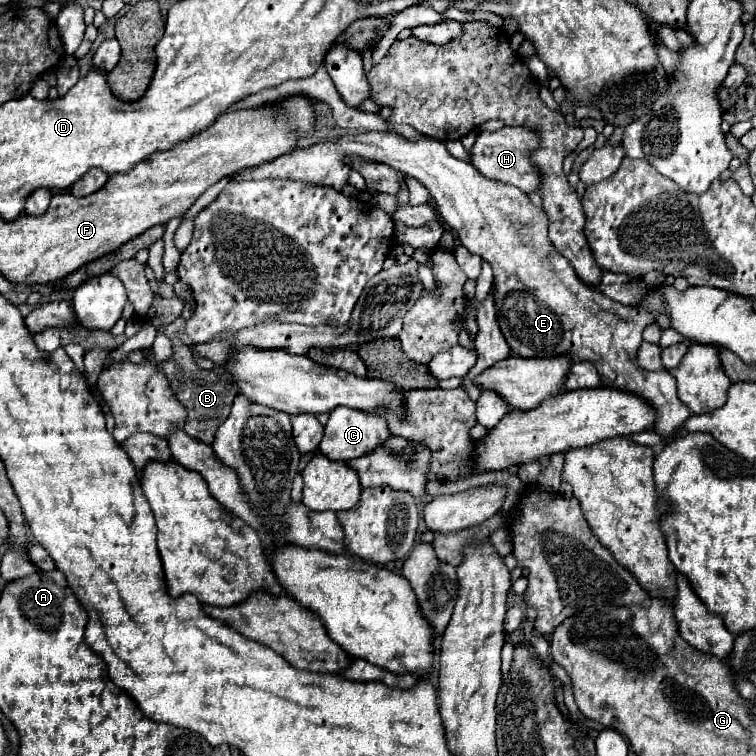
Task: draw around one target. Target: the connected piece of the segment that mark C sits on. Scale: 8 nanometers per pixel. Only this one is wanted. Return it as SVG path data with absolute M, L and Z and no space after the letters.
M339 406L329 414L329 422L325 426L325 434L319 444L319 452L329 456L331 460L347 462L357 456L371 454L375 448L383 446L389 438L391 438L391 432L387 428L387 420L383 420L381 416L375 416L375 414L371 416L367 412L357 412L357 410Z

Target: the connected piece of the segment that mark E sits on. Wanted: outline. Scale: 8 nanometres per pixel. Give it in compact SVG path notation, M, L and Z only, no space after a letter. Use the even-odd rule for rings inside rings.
M375 130L357 136L349 134L305 150L297 148L257 168L247 168L239 172L233 182L291 178L341 190L351 172L343 158L353 154L383 162L397 172L419 180L429 190L437 214L451 230L457 232L461 244L491 264L495 274L493 284L499 326L509 348L513 348L517 356L555 358L567 354L573 362L601 356L601 370L597 372L607 388L631 392L651 404L655 410L653 432L659 432L659 436L669 442L679 430L683 430L683 420L691 418L691 412L677 398L673 376L669 372L641 370L635 360L635 352L643 342L641 334L655 322L655 316L609 300L599 290L583 284L575 276L571 264L567 264L547 238L547 218L543 216L543 210L537 208L519 188L483 178L469 162L453 158L441 140L421 138L411 142L399 134ZM619 344L629 344L629 354L611 354Z

